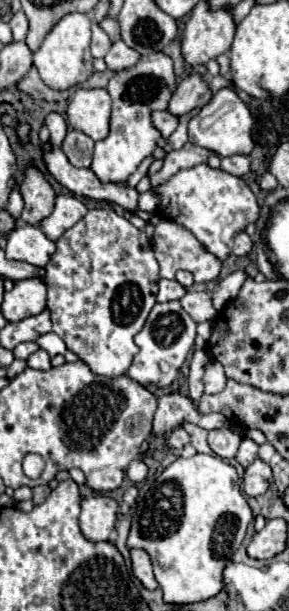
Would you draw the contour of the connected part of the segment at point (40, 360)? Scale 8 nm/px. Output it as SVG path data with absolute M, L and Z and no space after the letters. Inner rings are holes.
M40 349L40 351L36 351L36 353L32 353L30 357L28 357L28 367L32 367L32 369L42 369L42 371L48 371L52 365L50 365L50 355L44 351L44 349Z

